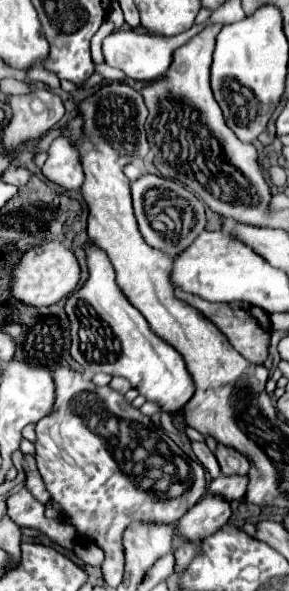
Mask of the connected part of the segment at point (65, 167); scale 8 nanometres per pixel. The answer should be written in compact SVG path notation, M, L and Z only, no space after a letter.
M74 118L68 122L66 136L54 140L48 148L48 160L42 166L42 174L52 184L62 190L78 190L84 182L82 168L78 166L78 152L74 152L72 142L80 136L82 120Z

